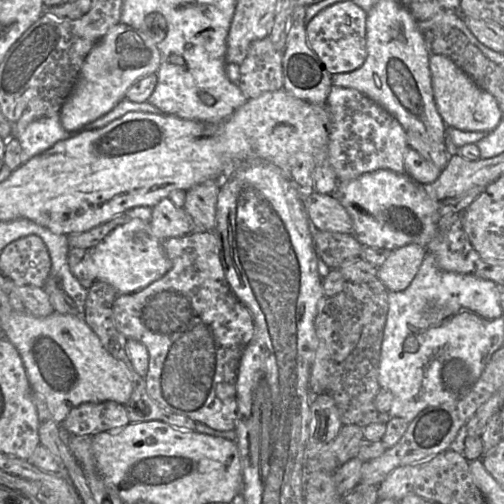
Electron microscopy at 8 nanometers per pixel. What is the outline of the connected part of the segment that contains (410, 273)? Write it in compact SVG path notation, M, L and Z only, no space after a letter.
M418 244L397 248L377 269L377 278L388 291L403 291L415 278L426 254L426 248Z

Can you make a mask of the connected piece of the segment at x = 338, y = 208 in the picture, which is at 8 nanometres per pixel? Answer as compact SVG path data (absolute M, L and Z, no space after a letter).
M304 193L303 205L314 230L352 234L352 220L333 194Z

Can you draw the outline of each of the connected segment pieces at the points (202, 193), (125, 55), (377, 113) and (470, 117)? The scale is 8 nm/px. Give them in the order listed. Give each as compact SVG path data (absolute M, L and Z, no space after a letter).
M206 181L186 191L184 208L197 229L214 231L219 181Z
M119 22L113 26L91 49L80 69L74 87L60 110L60 122L67 131L75 131L108 113L125 98L129 87L139 78L156 73L161 64L157 45L143 32Z
M334 85L330 88L325 107L330 114L328 162L339 181L379 169L404 172L403 156L408 147L406 132L391 114L359 91Z
M430 55L429 67L437 110L444 123L463 131L493 131L503 119L496 99L475 82L449 58Z

